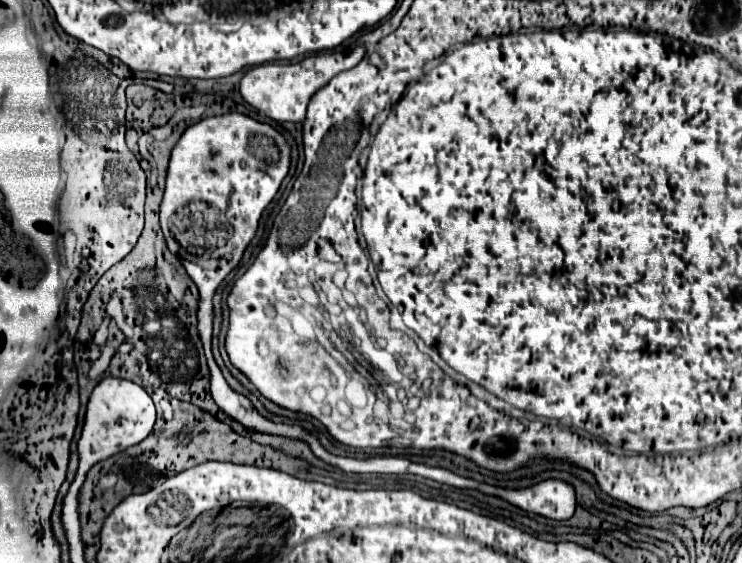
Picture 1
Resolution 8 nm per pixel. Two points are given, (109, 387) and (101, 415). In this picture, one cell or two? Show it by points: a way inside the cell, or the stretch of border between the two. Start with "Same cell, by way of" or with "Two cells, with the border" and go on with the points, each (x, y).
Same cell, by way of (99, 405)

